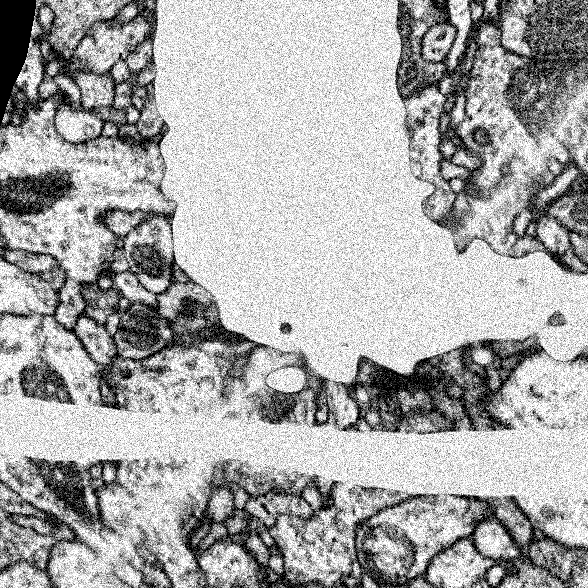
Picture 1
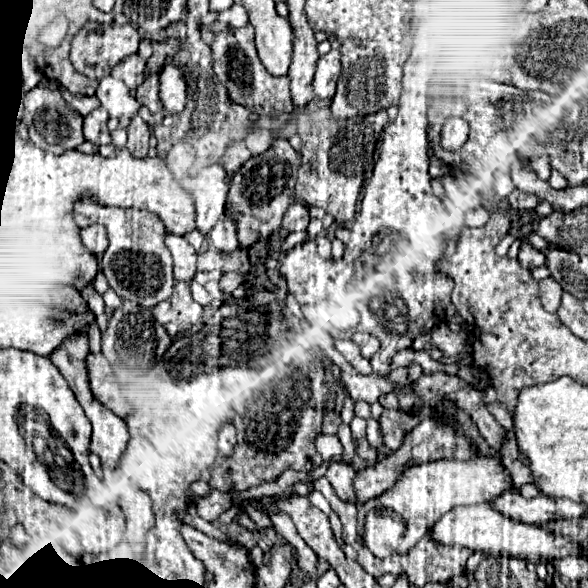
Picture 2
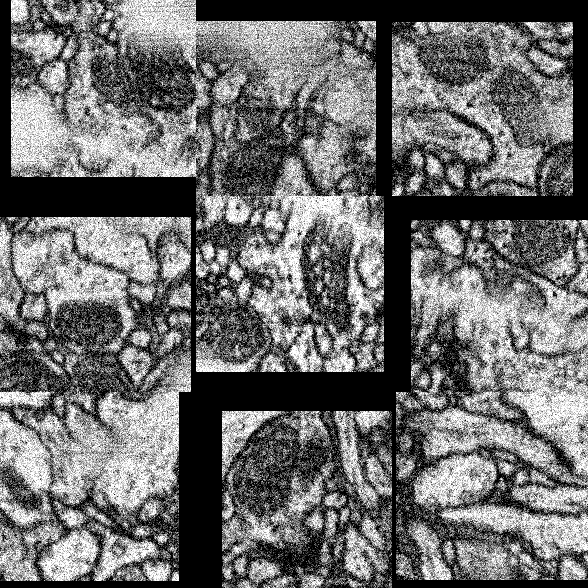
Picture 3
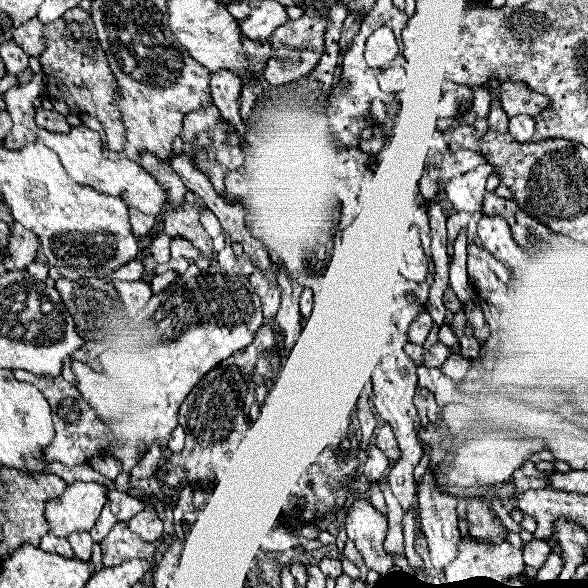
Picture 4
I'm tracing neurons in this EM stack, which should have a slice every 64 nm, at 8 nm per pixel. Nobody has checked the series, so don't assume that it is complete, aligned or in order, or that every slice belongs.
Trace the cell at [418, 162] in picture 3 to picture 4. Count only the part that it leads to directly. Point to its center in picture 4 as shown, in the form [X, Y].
[482, 98]

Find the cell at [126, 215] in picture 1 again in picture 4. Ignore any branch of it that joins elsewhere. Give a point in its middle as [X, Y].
[23, 247]

